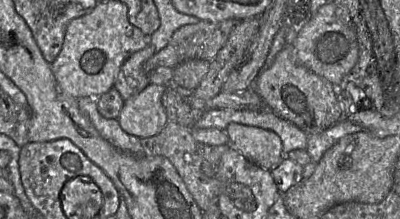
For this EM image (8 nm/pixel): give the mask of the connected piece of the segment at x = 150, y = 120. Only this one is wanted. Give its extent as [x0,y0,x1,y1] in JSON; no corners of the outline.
[117,84,168,138]

